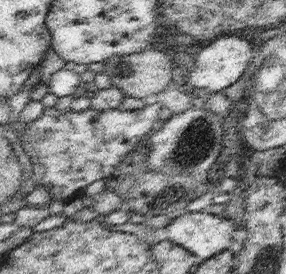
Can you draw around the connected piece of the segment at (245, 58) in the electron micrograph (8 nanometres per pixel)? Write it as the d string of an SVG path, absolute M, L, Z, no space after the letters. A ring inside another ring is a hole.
M223 36L204 48L193 48L193 54L196 56L197 62L184 86L189 90L203 88L211 94L229 89L232 85L237 84L248 72L253 71L254 50L258 48L253 42L237 36Z

